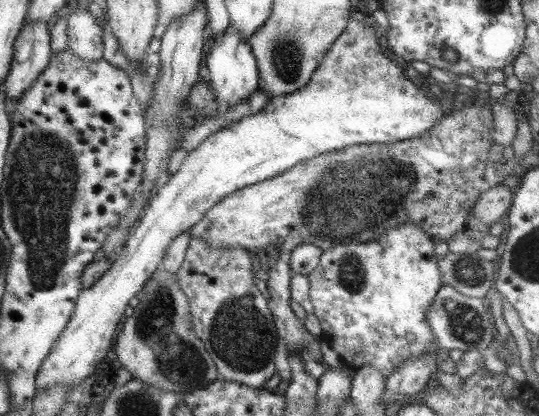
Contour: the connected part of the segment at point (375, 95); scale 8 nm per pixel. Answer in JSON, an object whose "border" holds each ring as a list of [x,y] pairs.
{"border":[[[355,19],[347,21],[344,31],[340,32],[336,41],[325,52],[310,80],[303,87],[296,89],[292,94],[272,97],[257,113],[232,121],[230,125],[210,134],[193,151],[179,159],[168,178],[157,181],[148,205],[142,210],[136,225],[131,227],[124,245],[116,253],[114,262],[90,287],[80,290],[65,329],[60,332],[36,372],[36,391],[44,391],[44,387],[54,385],[80,383],[94,371],[100,361],[110,355],[110,341],[114,337],[120,317],[124,315],[128,301],[142,290],[148,277],[160,266],[170,241],[200,221],[205,211],[225,195],[244,186],[270,179],[312,157],[354,143],[394,143],[415,138],[430,130],[438,118],[446,116],[448,100],[442,101],[423,95],[402,75],[401,68],[392,63],[381,42],[377,26],[370,19],[365,23]]]}

